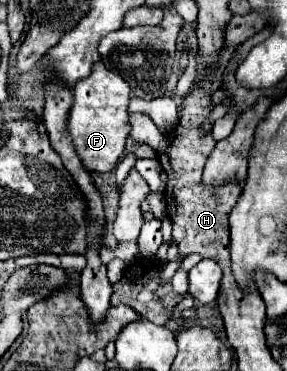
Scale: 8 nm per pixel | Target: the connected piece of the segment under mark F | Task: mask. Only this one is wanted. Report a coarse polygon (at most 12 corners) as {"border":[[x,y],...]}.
{"border":[[97,62],[73,88],[67,134],[111,172],[129,134],[129,84]]}

